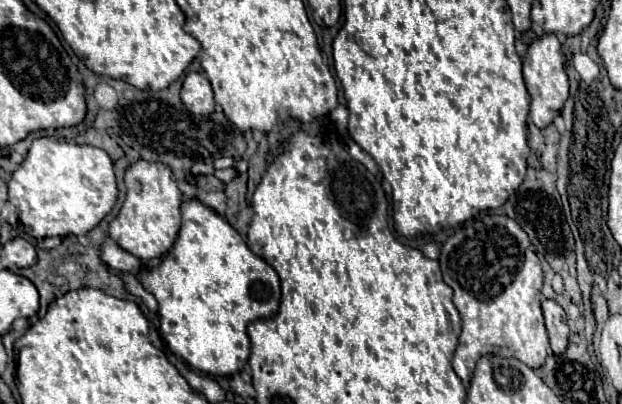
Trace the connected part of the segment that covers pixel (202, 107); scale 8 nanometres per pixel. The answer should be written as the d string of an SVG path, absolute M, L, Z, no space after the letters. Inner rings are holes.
M188 72L182 84L182 102L194 114L212 114L214 92L208 78L198 72Z

